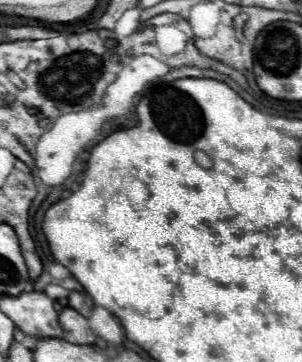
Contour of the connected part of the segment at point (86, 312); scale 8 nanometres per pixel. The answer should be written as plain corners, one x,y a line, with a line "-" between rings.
71,292
71,294
69,294
69,306
71,306
73,310
77,310
79,314
83,314
85,318
91,316
91,308
87,306
85,298
83,298
79,292

